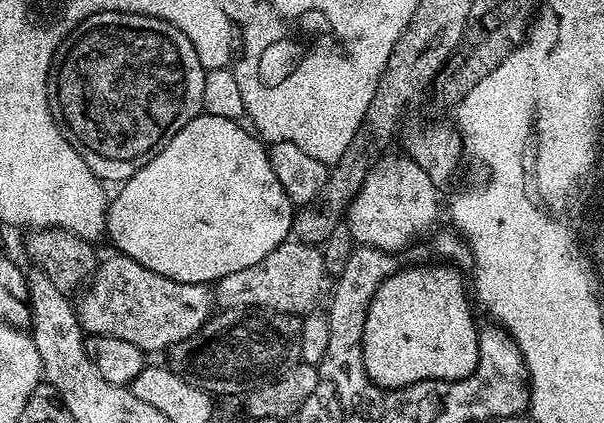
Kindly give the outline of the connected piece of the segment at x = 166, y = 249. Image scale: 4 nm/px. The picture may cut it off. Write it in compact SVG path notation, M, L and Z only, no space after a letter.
M206 114L195 117L179 134L172 136L147 162L129 180L120 185L121 188L109 201L109 210L107 213L107 236L113 239L113 244L118 253L123 256L129 256L139 266L147 266L147 270L155 270L155 274L163 274L163 278L171 278L175 282L187 282L188 284L207 284L221 280L227 274L235 274L235 270L247 270L247 266L255 266L255 262L263 262L271 250L275 250L280 244L286 243L290 239L293 230L294 204L287 198L279 178L275 178L275 170L271 170L269 153L266 145L248 127L240 128L237 120L228 120L227 118L213 117Z

